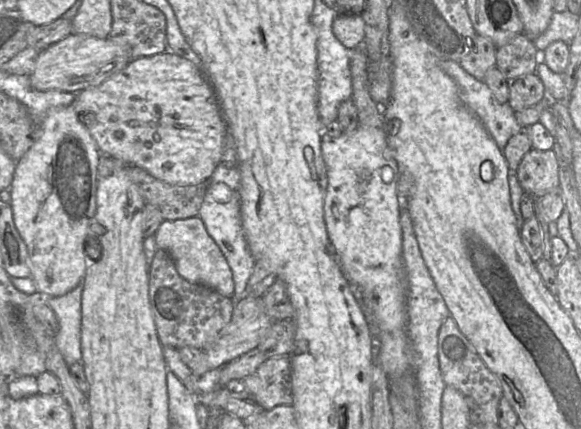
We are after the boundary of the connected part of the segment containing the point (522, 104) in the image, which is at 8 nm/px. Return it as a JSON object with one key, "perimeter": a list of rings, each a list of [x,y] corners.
{"perimeter":[[[528,74],[509,81],[510,96],[508,105],[520,112],[544,100],[544,86],[536,74]]]}

